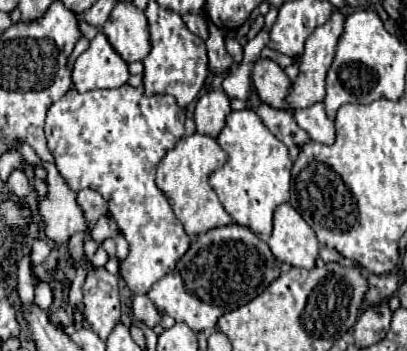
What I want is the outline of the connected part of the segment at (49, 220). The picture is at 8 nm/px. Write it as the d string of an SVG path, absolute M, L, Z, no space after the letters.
M43 161L43 169L47 171L47 197L39 197L41 229L51 241L67 245L71 235L85 231L87 221L77 203L77 193L65 183L57 167Z

